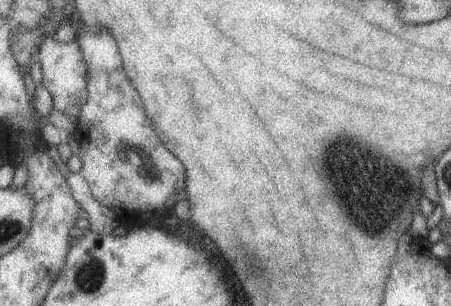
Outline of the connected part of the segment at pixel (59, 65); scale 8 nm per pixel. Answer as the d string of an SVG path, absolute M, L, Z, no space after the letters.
M48 37L39 47L39 61L43 68L43 83L53 98L54 109L79 120L89 100L89 67L80 42Z

